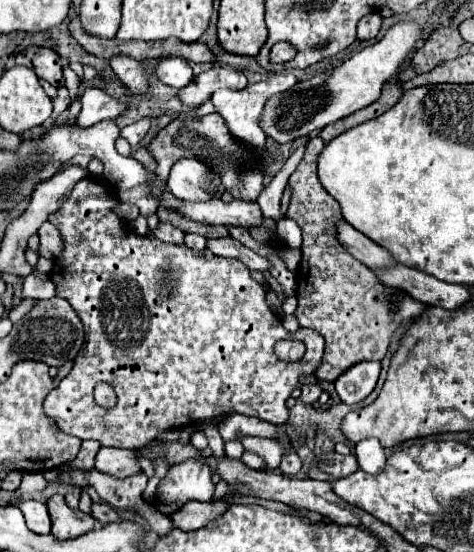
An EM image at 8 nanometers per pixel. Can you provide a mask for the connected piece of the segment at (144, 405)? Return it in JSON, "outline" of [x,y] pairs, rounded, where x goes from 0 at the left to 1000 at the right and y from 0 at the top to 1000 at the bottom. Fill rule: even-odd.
{"outline":[[[173,322],[152,351],[135,362],[131,377],[122,384],[114,384],[101,402],[118,409],[118,417],[131,428],[135,449],[131,460],[114,471],[114,482],[105,489],[105,507],[118,518],[118,536],[139,540],[152,558],[160,562],[160,569],[169,572],[173,587],[177,587],[177,601],[181,601],[181,620],[173,638],[160,645],[156,663],[148,670],[148,678],[139,685],[131,685],[131,692],[97,717],[93,725],[93,746],[122,768],[122,775],[148,790],[160,790],[169,797],[207,797],[215,808],[236,808],[236,812],[262,812],[262,815],[287,815],[300,812],[300,804],[312,804],[329,793],[329,786],[338,786],[342,779],[363,779],[363,775],[388,775],[388,772],[405,772],[414,764],[435,764],[435,761],[451,761],[460,754],[468,754],[468,746],[477,750],[515,750],[515,754],[540,754],[553,757],[561,764],[574,768],[603,768],[608,764],[608,739],[603,739],[603,725],[612,721],[616,707],[629,703],[633,685],[637,681],[662,681],[671,659],[679,656],[679,641],[684,641],[684,620],[679,609],[667,605],[662,598],[650,594],[633,594],[629,601],[608,601],[599,598],[591,576],[565,558],[561,551],[561,529],[553,525],[553,514],[544,514],[540,507],[527,504],[523,486],[498,471],[498,467],[468,467],[468,464],[447,464],[447,467],[426,467],[418,464],[409,453],[401,453],[397,446],[376,446],[376,442],[350,442],[338,438],[321,428],[291,428],[274,406],[266,399],[257,399],[241,380],[249,373],[249,344],[207,322]],[[586,616],[633,616],[646,627],[646,641],[637,652],[629,656],[595,656],[582,649],[578,641],[578,623]],[[224,692],[241,703],[245,717],[249,717],[249,732],[232,743],[207,736],[198,728],[198,699]]]}

